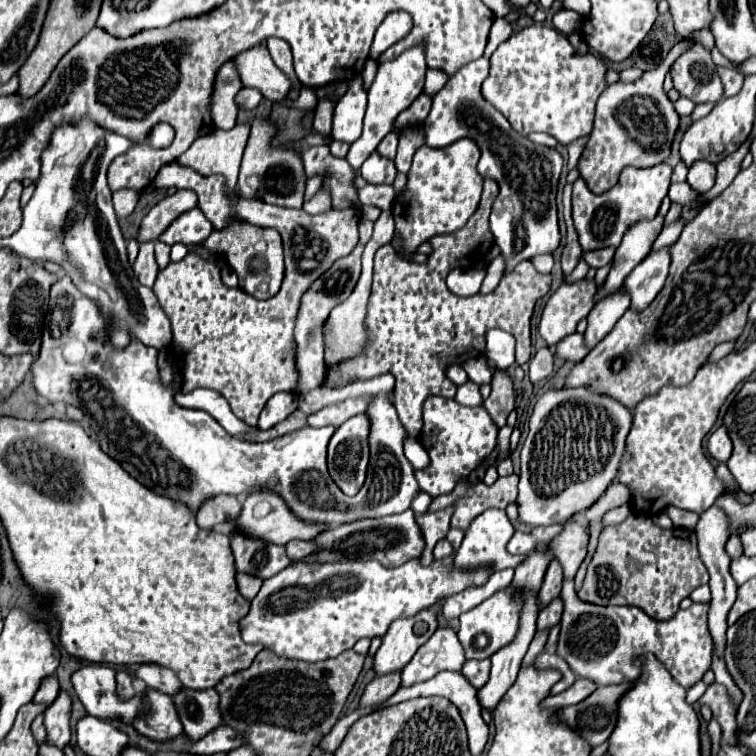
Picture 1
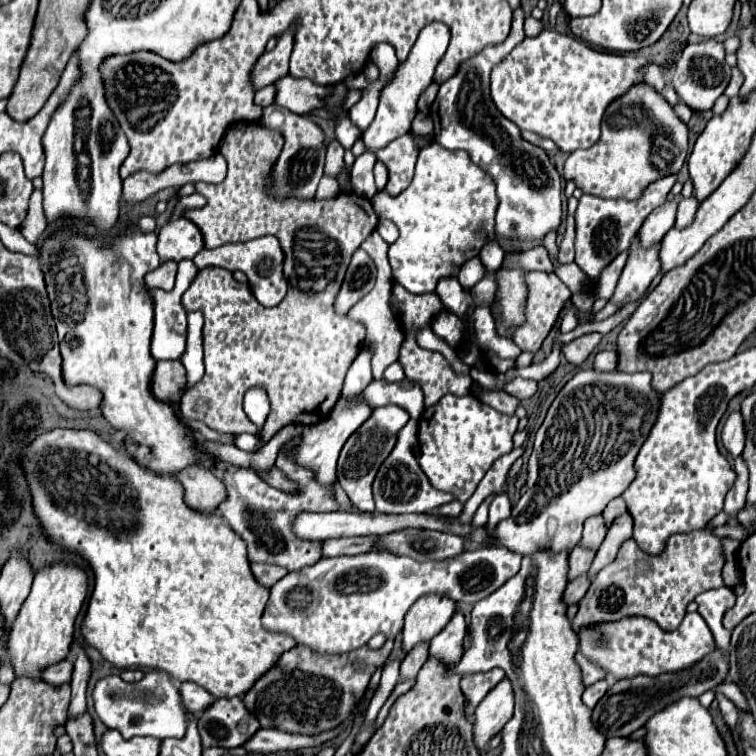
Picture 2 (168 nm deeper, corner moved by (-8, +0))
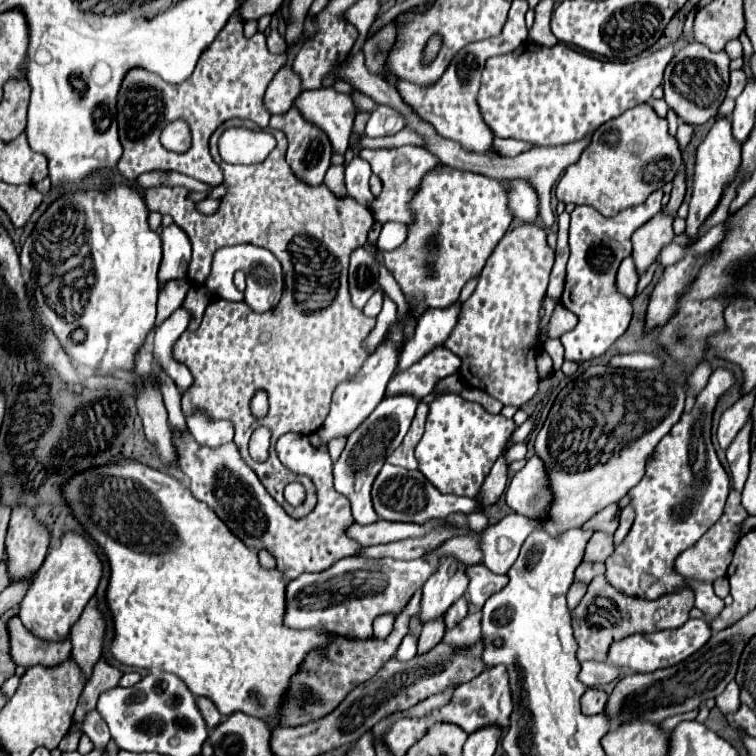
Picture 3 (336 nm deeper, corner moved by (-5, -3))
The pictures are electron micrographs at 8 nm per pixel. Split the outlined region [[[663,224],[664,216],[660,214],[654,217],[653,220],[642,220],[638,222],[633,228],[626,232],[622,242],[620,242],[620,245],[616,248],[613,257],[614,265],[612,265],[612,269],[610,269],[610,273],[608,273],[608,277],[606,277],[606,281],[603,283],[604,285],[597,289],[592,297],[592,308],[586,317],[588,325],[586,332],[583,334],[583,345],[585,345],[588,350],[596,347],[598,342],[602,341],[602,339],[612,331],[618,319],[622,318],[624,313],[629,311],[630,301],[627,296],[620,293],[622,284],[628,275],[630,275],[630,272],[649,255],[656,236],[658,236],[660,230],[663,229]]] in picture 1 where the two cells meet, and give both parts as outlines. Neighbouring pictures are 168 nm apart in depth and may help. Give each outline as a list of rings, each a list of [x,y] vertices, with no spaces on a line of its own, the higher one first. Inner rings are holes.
[[[658,214],[653,220],[642,220],[629,229],[616,248],[612,269],[592,297],[592,303],[602,301],[613,293],[620,292],[630,272],[651,252],[652,244],[663,229],[664,216]]]
[[[620,292],[613,293],[602,301],[592,303],[590,313],[586,317],[588,325],[583,334],[583,345],[588,350],[596,347],[598,342],[612,331],[618,319],[629,311],[629,308],[628,297]]]

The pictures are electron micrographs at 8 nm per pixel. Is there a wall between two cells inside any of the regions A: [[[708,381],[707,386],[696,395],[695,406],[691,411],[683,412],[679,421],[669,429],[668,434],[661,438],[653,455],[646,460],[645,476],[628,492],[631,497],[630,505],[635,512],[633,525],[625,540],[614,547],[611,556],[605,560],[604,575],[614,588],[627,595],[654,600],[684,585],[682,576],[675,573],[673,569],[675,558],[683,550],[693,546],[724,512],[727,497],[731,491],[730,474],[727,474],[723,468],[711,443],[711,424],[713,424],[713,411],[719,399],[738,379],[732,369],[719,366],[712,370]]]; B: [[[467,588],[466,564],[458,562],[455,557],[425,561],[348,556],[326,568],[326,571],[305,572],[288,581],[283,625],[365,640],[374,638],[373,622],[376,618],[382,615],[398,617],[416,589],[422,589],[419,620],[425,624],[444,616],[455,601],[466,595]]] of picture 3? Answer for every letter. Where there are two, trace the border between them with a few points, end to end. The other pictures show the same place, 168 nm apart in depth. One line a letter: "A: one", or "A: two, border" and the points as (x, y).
A: one
B: two, border (438, 561), (437, 567), (422, 584), (422, 588)

